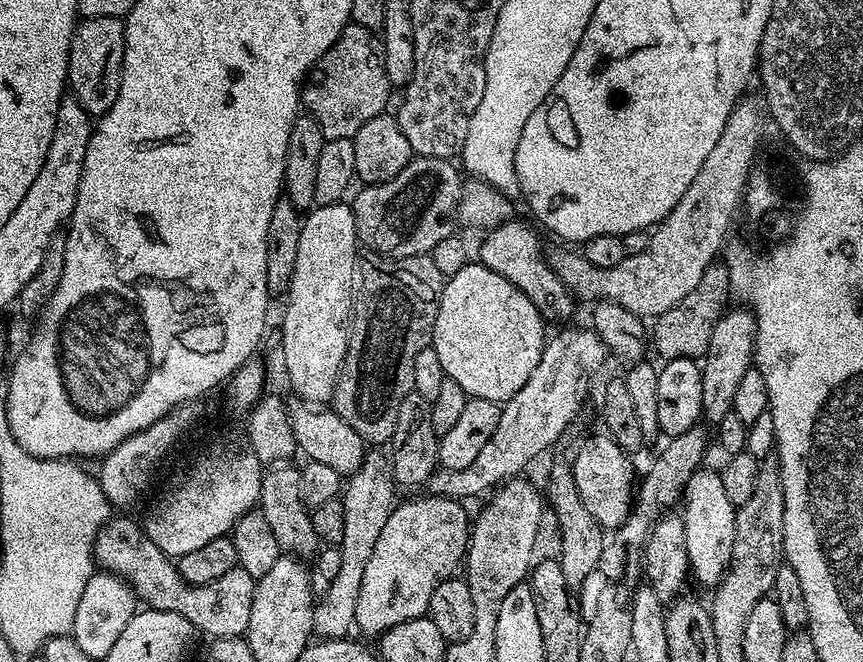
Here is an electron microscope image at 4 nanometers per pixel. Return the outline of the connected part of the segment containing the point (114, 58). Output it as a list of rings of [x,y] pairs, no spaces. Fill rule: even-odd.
[[[89,16],[76,25],[68,51],[68,83],[71,97],[79,101],[88,115],[99,118],[114,106],[122,78],[124,57],[124,20],[118,16]]]

